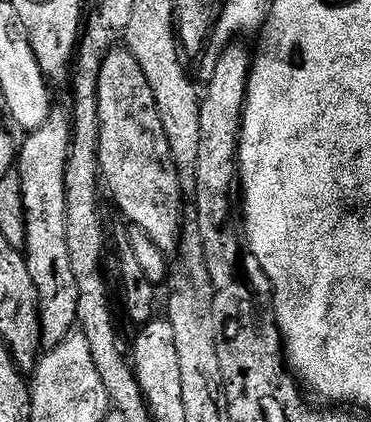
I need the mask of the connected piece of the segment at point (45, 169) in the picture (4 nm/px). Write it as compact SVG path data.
M58 108L51 109L48 120L38 130L21 139L16 159L20 188L24 188L26 248L24 257L38 302L38 329L43 347L59 346L75 329L78 320L76 275L68 260L68 236L64 236L64 172L70 155L72 118Z

